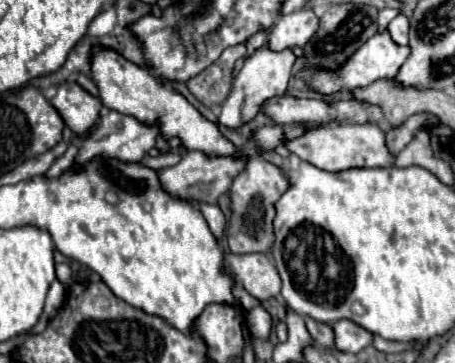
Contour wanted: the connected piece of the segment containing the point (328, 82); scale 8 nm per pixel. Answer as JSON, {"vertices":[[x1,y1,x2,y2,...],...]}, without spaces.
{"vertices":[[377,32,375,36,371,36,361,48,357,48,343,66,339,66,337,70,323,70,317,66,303,66,295,78,299,82,303,82,303,90,311,90,317,92,321,96,331,96,343,90,355,90,355,88,363,88,373,84,375,80,383,80,383,78,393,78,395,72,401,68,401,64,407,60,409,56,409,46,399,46,393,42,393,38,389,36,389,32]]}

